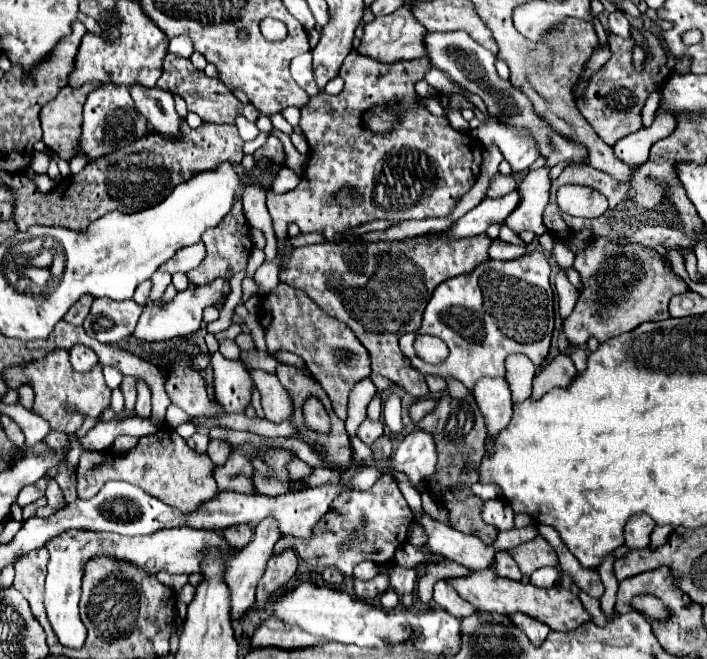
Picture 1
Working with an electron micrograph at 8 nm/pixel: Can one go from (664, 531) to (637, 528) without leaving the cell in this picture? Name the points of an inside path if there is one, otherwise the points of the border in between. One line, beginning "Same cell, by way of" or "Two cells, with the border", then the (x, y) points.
Two cells, with the border (648, 547), (648, 545), (650, 544), (650, 535), (653, 533), (653, 530), (656, 528), (656, 526)

